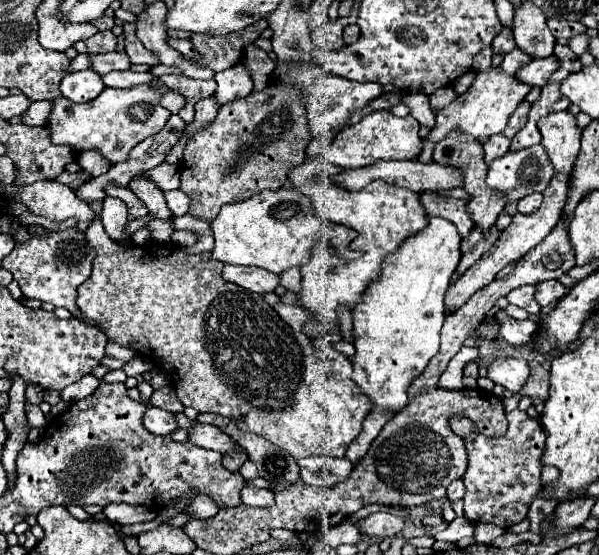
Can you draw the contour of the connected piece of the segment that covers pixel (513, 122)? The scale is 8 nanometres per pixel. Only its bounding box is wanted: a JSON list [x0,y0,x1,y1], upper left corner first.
[504,101,532,139]

